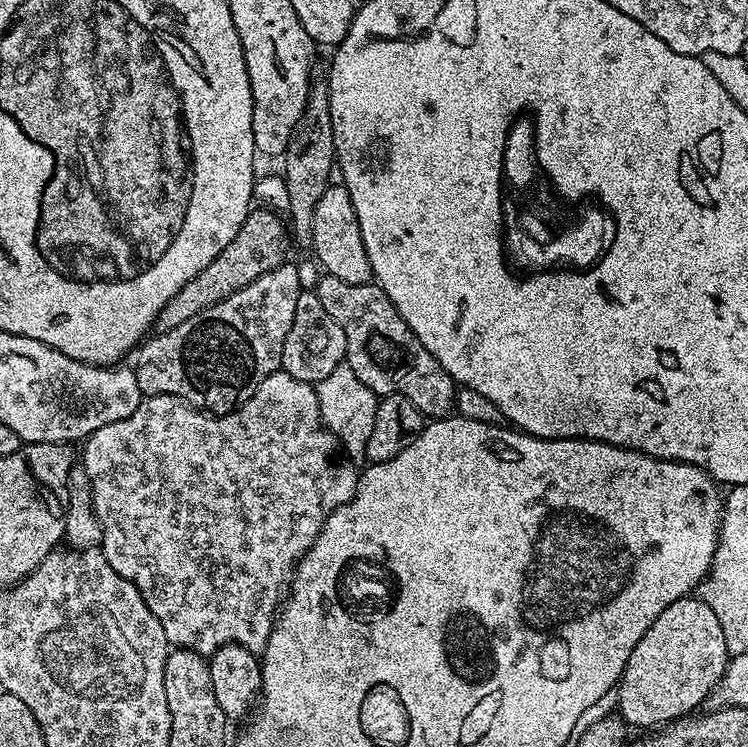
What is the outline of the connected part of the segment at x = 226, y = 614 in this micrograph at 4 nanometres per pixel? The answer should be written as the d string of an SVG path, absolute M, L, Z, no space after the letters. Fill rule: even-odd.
M283 370L270 374L270 378L263 380L262 386L254 390L254 394L244 405L225 416L214 416L201 409L191 408L177 396L144 396L138 410L134 410L130 418L122 418L122 422L110 422L110 426L102 426L102 430L94 430L94 434L83 441L82 448L82 466L90 478L94 510L100 523L99 547L106 562L110 562L110 566L114 566L114 570L118 570L122 578L134 582L150 614L154 614L154 618L162 622L162 630L166 630L169 645L189 648L191 652L197 652L205 658L227 644L241 644L246 646L246 650L263 653L268 635L281 611L292 573L318 538L326 518L330 518L335 508L350 502L350 498L356 493L358 479L357 465L340 445L339 438L320 419L315 387Z

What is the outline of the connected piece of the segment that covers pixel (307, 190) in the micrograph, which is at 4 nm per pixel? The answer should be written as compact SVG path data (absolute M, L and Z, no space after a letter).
M324 82L313 83L312 89L308 92L308 101L302 110L302 118L298 118L298 126L292 131L292 137L288 143L282 157L284 169L282 175L286 182L286 191L290 194L290 206L288 207L286 216L290 221L290 232L305 250L312 247L312 231L314 230L314 206L318 202L318 198L322 198L322 194L328 189L330 177L328 175L334 172L336 164L336 147L334 146L334 126L330 122L330 98L328 97L328 85Z

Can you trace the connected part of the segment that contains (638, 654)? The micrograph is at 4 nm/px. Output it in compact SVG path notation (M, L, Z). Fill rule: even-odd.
M689 594L683 596L678 602L670 602L670 606L666 606L666 610L662 610L662 614L654 618L650 630L646 630L646 634L638 638L638 646L630 650L630 658L626 662L624 672L620 675L620 683L614 692L616 704L620 707L618 709L620 719L632 728L634 726L644 728L643 730L652 730L695 713L699 709L696 707L707 701L708 695L722 678L729 659L722 626L714 610L710 610L710 606L706 606L704 600Z

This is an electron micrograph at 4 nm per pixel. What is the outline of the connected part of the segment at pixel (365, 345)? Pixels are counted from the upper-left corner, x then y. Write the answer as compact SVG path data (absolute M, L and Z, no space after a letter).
M324 274L317 279L314 291L318 302L326 306L326 314L330 314L330 318L334 318L338 326L342 326L342 334L346 334L346 350L348 351L346 362L352 367L354 374L358 374L358 378L362 378L362 382L370 386L370 390L375 392L377 397L395 394L410 398L410 402L418 406L418 410L425 418L443 418L455 409L458 387L456 381L440 365L438 358L434 358L434 354L430 354L430 350L426 350L426 346L418 342L414 330L406 326L402 314L398 314L394 302L390 302L390 298L379 284L375 282L351 284L342 282L342 278Z

